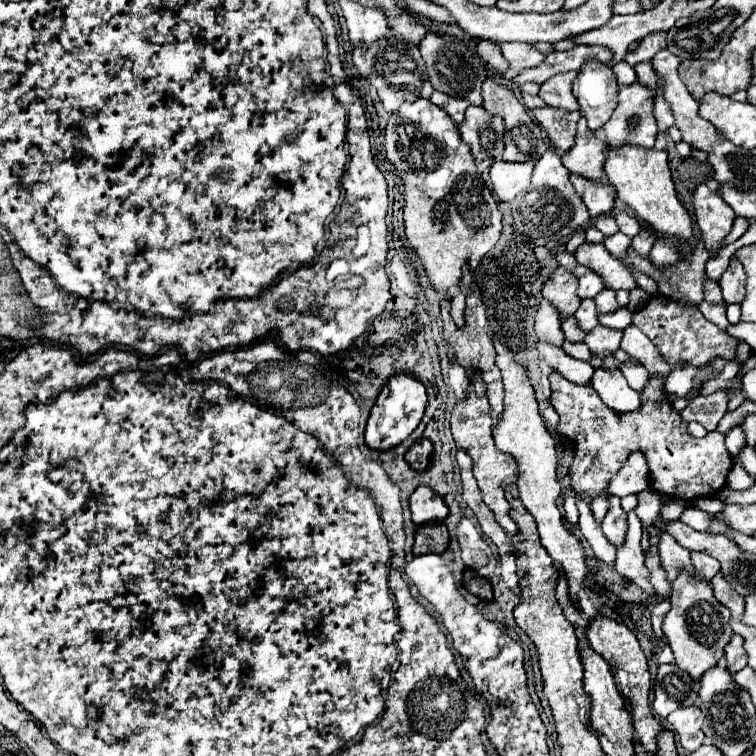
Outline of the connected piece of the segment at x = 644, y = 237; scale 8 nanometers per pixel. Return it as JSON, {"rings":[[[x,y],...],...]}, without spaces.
{"rings":[[[642,229],[642,231],[632,239],[632,249],[634,249],[638,255],[648,257],[654,241],[656,241],[656,235],[650,233],[650,231],[646,231],[646,229]]]}

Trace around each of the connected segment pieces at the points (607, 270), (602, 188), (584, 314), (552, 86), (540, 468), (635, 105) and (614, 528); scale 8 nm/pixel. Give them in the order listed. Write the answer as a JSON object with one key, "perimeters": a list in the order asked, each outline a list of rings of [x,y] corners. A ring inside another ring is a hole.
{"perimeters":[[[[584,243],[576,253],[574,253],[576,261],[592,271],[596,271],[596,275],[602,277],[604,285],[608,289],[634,289],[636,281],[634,277],[628,273],[628,269],[616,259],[612,257],[604,245],[590,245]]],[[[572,175],[572,183],[574,183],[574,189],[578,191],[578,195],[582,195],[582,201],[586,203],[592,219],[606,215],[606,213],[612,213],[614,195],[616,195],[612,185],[594,183],[594,181],[588,181],[584,177],[576,177],[576,175]]],[[[584,299],[574,317],[576,317],[576,321],[578,321],[578,327],[580,327],[584,333],[590,333],[590,331],[594,331],[596,327],[600,327],[598,311],[596,311],[592,299]]],[[[576,71],[554,75],[552,79],[548,79],[540,87],[538,95],[544,99],[544,103],[548,107],[560,107],[560,109],[566,109],[566,111],[578,111],[578,101],[572,95],[572,81],[574,81],[576,75],[578,75]]],[[[494,341],[496,345],[496,365],[502,371],[502,381],[504,381],[504,413],[502,419],[494,427],[494,441],[496,447],[508,455],[518,465],[518,491],[524,507],[532,513],[538,525],[540,541],[546,547],[548,555],[562,567],[566,581],[568,581],[568,591],[570,591],[570,601],[578,605],[578,591],[582,589],[586,577],[588,577],[588,565],[586,565],[586,555],[584,555],[584,545],[582,541],[568,531],[564,525],[564,517],[560,513],[558,501],[562,497],[562,487],[556,477],[556,465],[558,465],[558,455],[556,455],[556,441],[548,433],[540,413],[538,413],[538,401],[534,397],[534,389],[528,381],[528,375],[524,367],[520,367],[510,351],[500,343]]],[[[630,85],[620,91],[620,99],[614,115],[604,123],[606,145],[620,149],[624,145],[654,147],[656,141],[656,119],[652,115],[652,91],[642,85]]],[[[612,495],[612,497],[608,497],[608,503],[610,503],[610,507],[608,507],[608,513],[606,513],[606,517],[604,517],[604,521],[602,521],[602,529],[604,529],[604,535],[606,535],[606,539],[612,543],[612,545],[622,545],[622,539],[624,539],[624,535],[626,535],[626,513],[622,511],[622,507],[620,507],[620,499],[616,497],[616,495]]]]}

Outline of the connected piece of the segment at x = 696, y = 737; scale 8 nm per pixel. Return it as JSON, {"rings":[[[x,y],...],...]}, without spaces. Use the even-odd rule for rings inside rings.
{"rings":[[[696,705],[682,707],[670,713],[666,721],[668,727],[680,737],[680,745],[686,749],[686,753],[696,751],[704,743],[704,733],[702,733],[704,713]]]}

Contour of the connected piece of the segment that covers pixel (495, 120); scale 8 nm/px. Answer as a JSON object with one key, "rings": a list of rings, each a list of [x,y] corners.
{"rings":[[[468,107],[466,109],[466,119],[460,125],[460,137],[464,139],[464,143],[470,145],[472,149],[472,157],[476,161],[484,161],[484,159],[500,159],[502,151],[504,151],[504,123],[500,117],[494,117],[490,113],[486,113],[484,107]]]}

